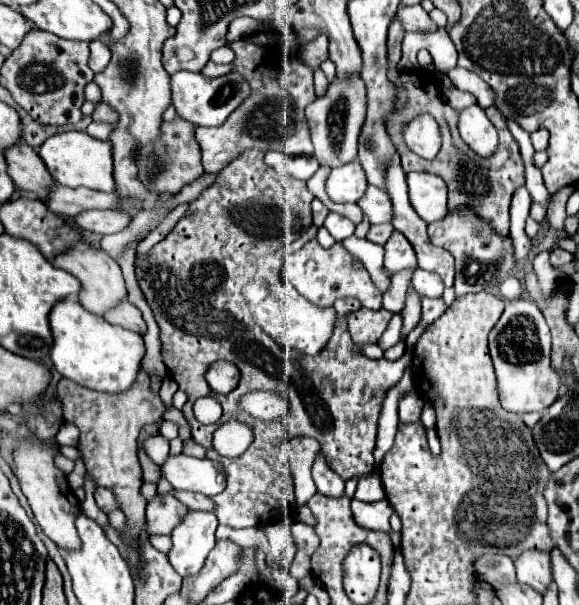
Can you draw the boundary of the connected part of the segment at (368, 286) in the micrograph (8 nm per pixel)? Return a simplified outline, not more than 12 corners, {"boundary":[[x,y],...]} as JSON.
{"boundary":[[311,239],[285,257],[283,279],[317,307],[381,291],[341,243]]}

